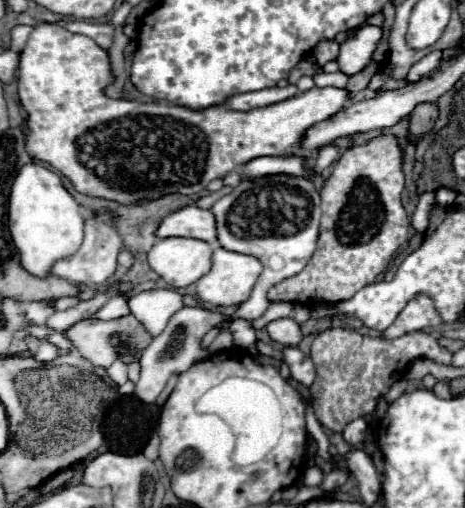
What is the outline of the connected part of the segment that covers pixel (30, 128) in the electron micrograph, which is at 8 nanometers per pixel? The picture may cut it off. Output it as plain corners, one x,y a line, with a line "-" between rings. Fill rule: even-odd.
53,23
35,25
25,49
19,55
17,79
19,101
29,115
23,123
23,127
27,129
25,149
31,159
47,163
55,167
63,177
67,177
75,191
87,197
109,199
123,205
143,205
169,193
197,195
201,189
207,187
209,181
237,171
241,165
255,157
283,155
289,147
297,145
303,139
303,133
311,125
329,119
331,115
341,111
347,101
345,89
313,87
287,101
247,113
233,111
225,105
191,111
173,103
111,99
105,95
105,89
109,85
113,85
109,55
91,37
71,33

